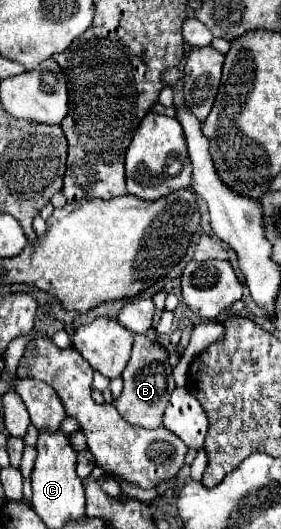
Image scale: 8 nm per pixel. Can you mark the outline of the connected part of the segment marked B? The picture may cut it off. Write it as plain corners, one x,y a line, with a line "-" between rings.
136,335
132,357
130,357
130,361
122,373
122,379
124,379
122,395
114,401
114,407
118,409
118,413
130,425
148,427
148,429
160,427
166,403
170,399
170,393
176,387
174,377
172,377
172,367
168,363
168,353
154,347
144,335

